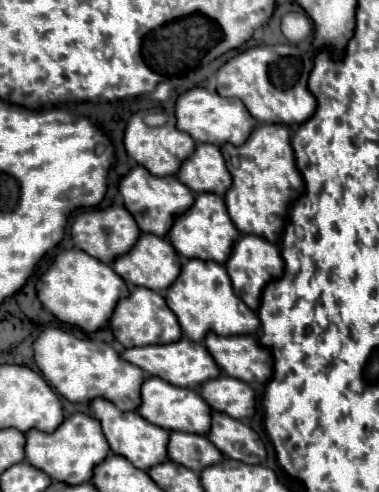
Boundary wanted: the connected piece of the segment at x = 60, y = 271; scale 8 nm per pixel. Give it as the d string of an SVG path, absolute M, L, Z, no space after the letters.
M77 248L63 250L55 258L51 268L37 280L37 298L41 300L41 304L61 322L79 326L89 334L103 328L109 322L117 302L127 296L129 286L111 266Z

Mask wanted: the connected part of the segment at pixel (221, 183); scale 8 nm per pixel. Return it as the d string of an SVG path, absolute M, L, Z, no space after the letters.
M197 144L195 152L181 164L179 180L193 192L211 192L225 196L231 186L231 174L225 166L221 148L215 144Z

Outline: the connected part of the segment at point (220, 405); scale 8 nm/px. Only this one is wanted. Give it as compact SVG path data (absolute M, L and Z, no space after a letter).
M223 374L219 380L203 384L199 392L213 410L227 412L237 420L251 418L255 414L255 392L243 380Z

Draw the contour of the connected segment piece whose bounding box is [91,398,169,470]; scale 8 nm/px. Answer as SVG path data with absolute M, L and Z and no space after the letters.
M95 398L91 402L91 410L93 410L93 416L103 424L103 434L115 454L125 456L131 464L135 464L141 470L149 470L167 460L169 432L165 428L159 428L159 426L147 422L137 412L121 412L113 402L109 402L105 398Z

